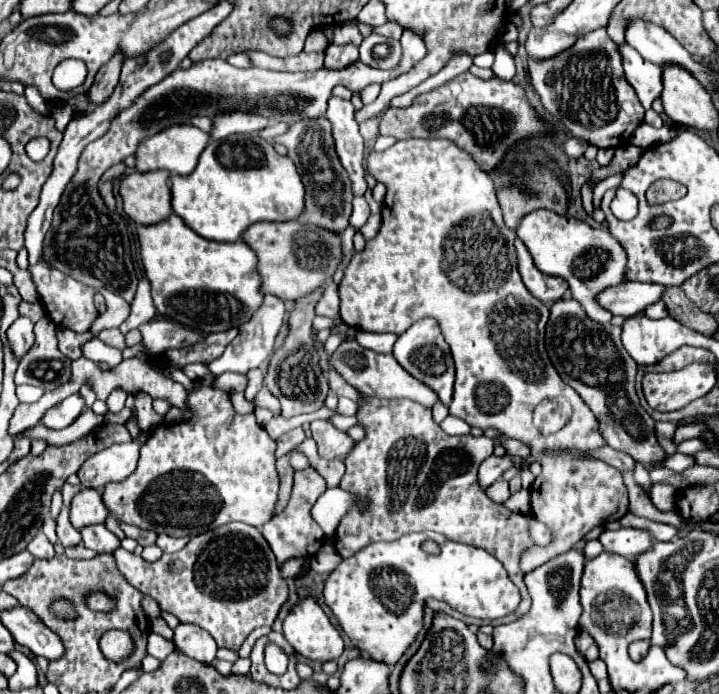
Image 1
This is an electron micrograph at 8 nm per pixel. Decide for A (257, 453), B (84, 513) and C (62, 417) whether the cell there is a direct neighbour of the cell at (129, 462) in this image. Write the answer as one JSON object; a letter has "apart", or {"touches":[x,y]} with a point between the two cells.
{"A":{"touches":[133,470]},"B":{"touches":[92,487]},"C":"apart"}

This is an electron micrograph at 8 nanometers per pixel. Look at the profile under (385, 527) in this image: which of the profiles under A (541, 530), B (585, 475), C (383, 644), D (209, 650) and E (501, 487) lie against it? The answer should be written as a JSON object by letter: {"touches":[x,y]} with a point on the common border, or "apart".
{"A":{"touches":[528,529]},"B":{"touches":[520,556]},"C":{"touches":[460,542]},"D":"apart","E":{"touches":[492,499]}}

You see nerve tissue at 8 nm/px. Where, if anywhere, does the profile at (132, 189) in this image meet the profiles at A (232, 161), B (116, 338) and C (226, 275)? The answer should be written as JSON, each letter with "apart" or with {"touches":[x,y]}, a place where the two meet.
{"A":{"touches":[170,193]},"B":"apart","C":{"touches":[154,223]}}

